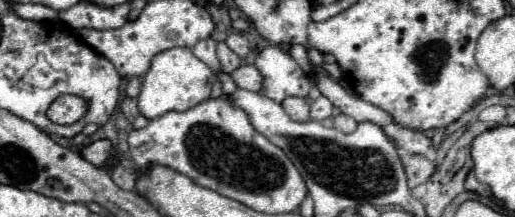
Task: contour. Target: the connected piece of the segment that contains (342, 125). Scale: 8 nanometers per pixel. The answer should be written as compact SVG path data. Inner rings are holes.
M343 113L335 115L333 121L335 121L335 129L341 131L341 133L353 133L353 131L357 129L357 121L355 121L355 119L349 119L349 117L343 115Z

